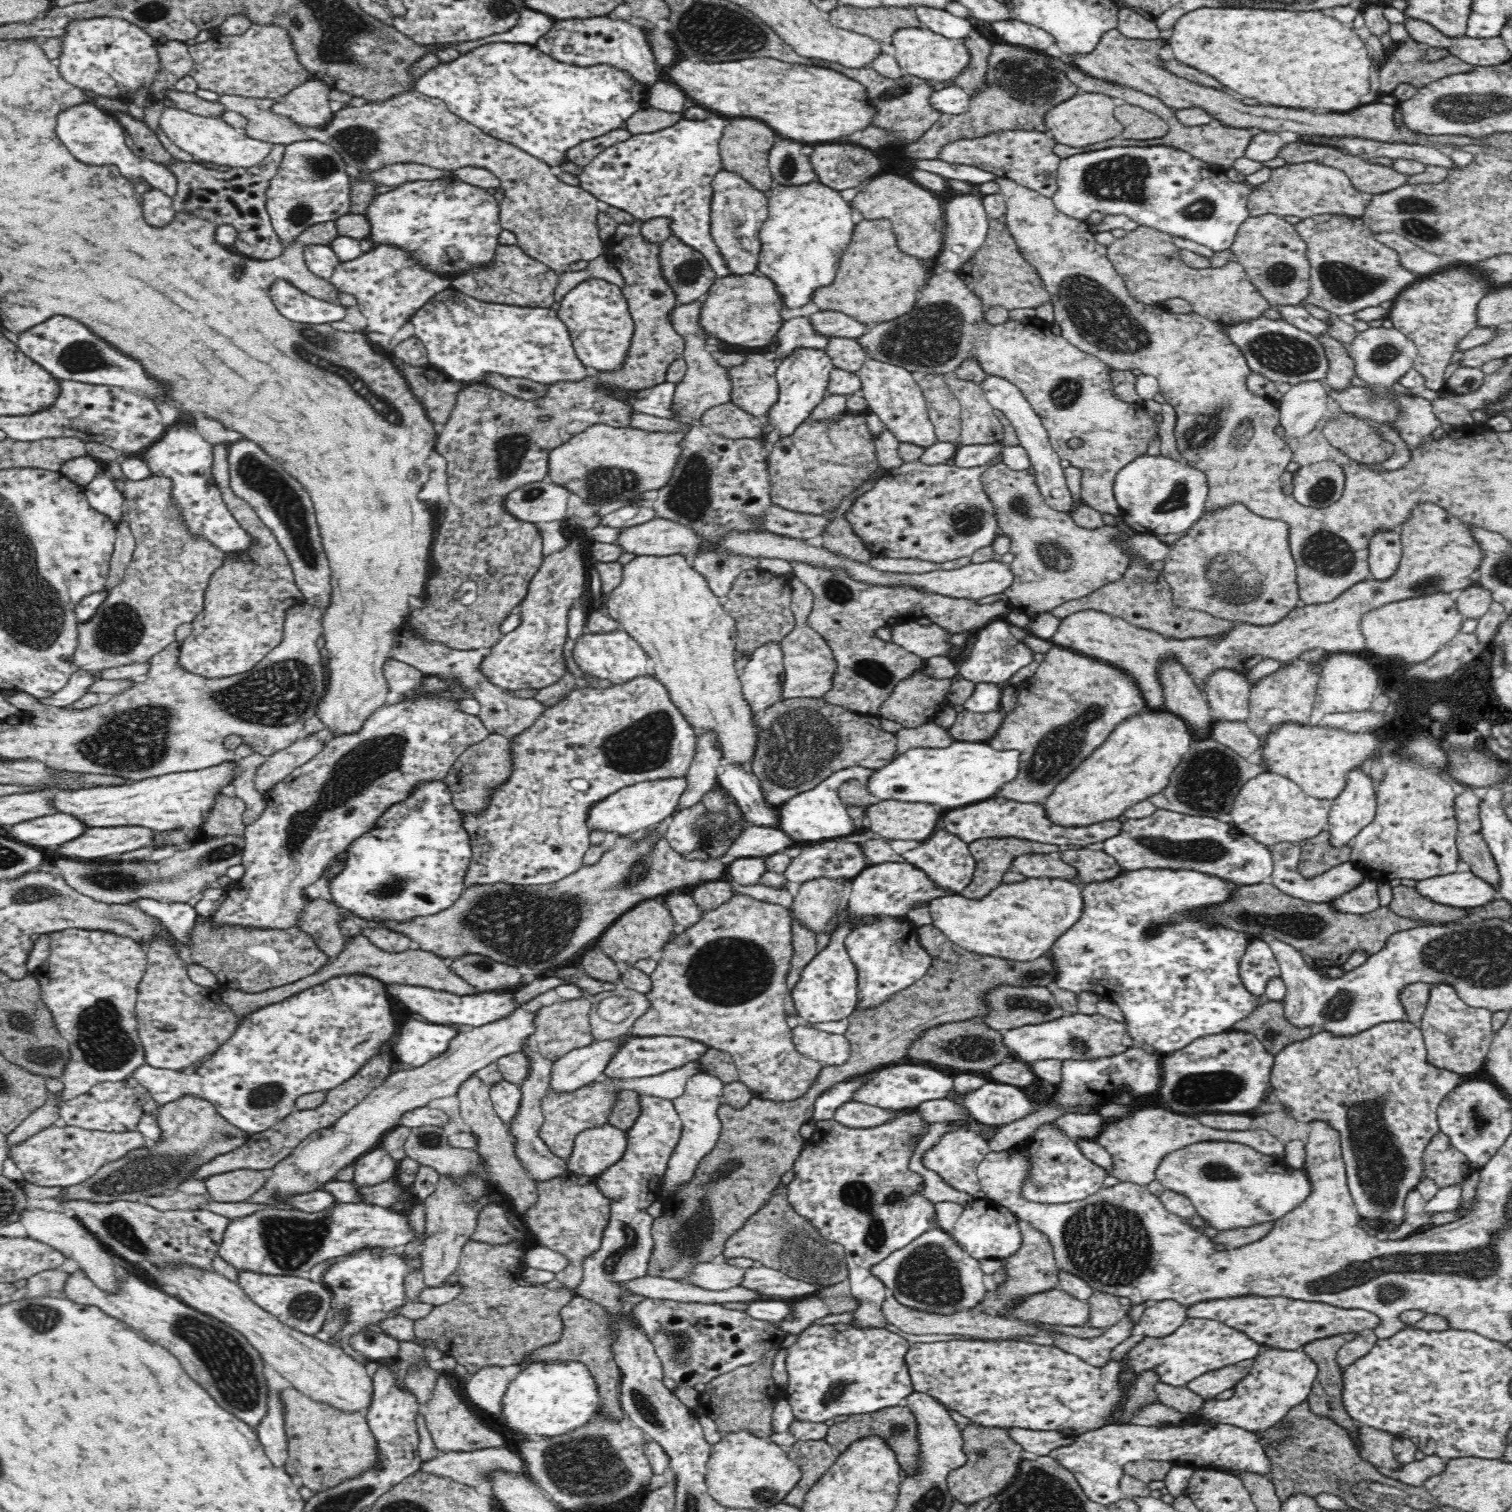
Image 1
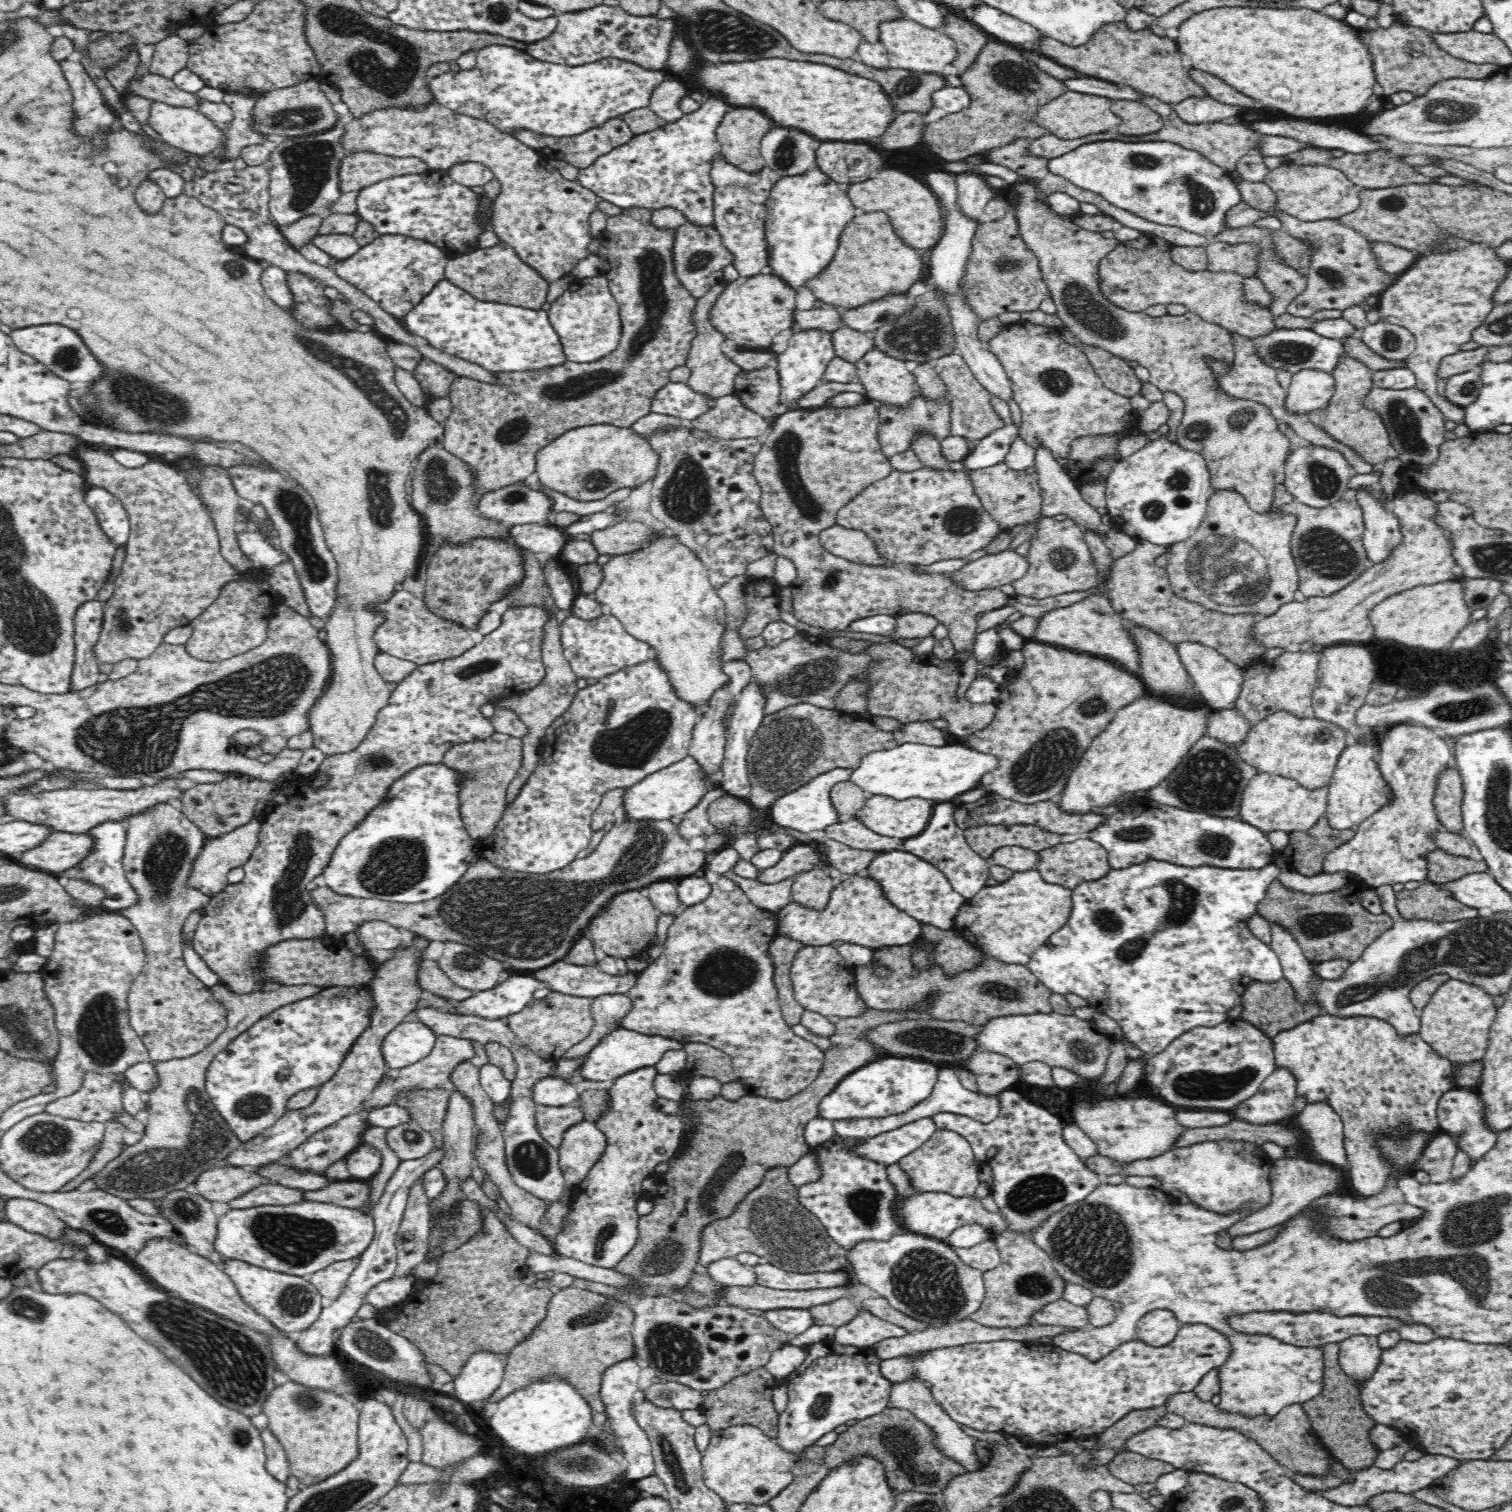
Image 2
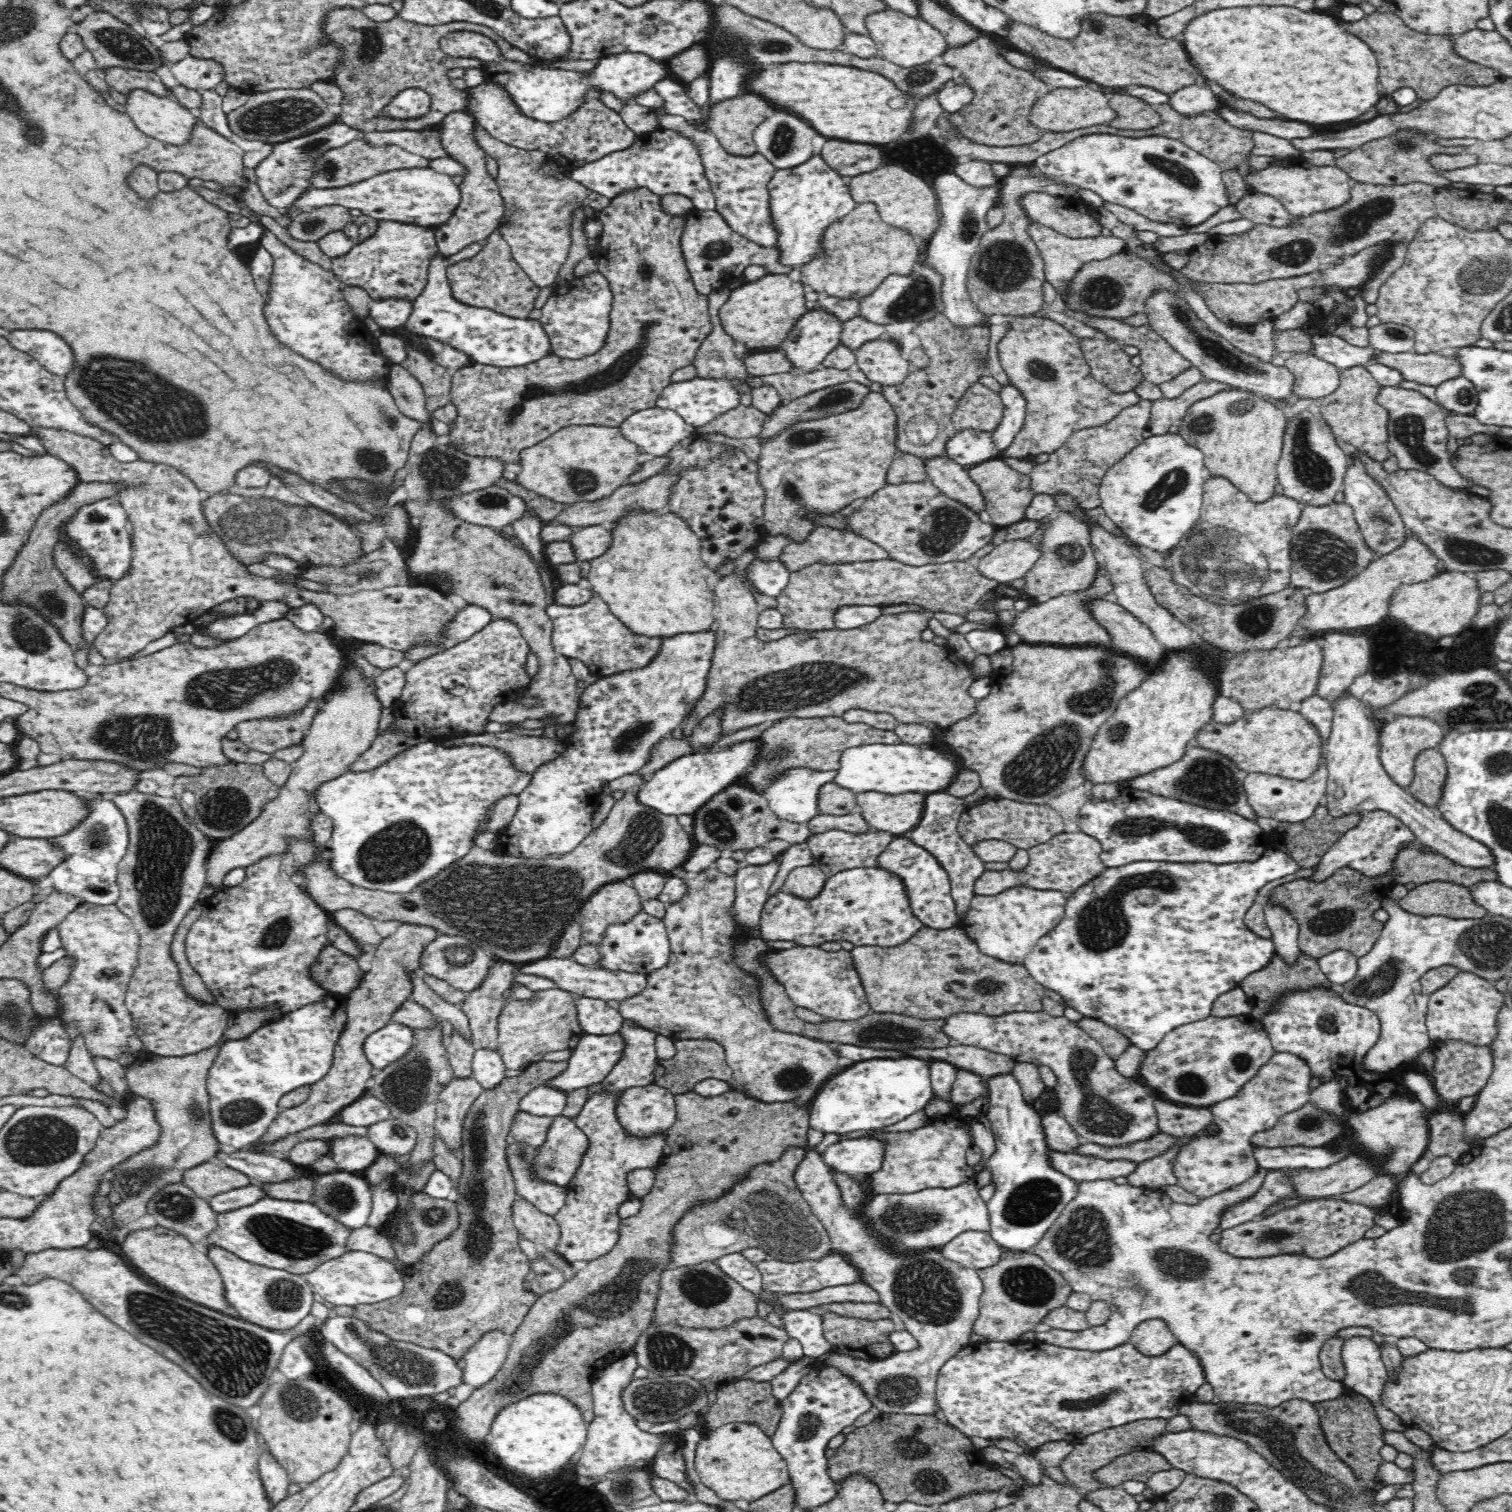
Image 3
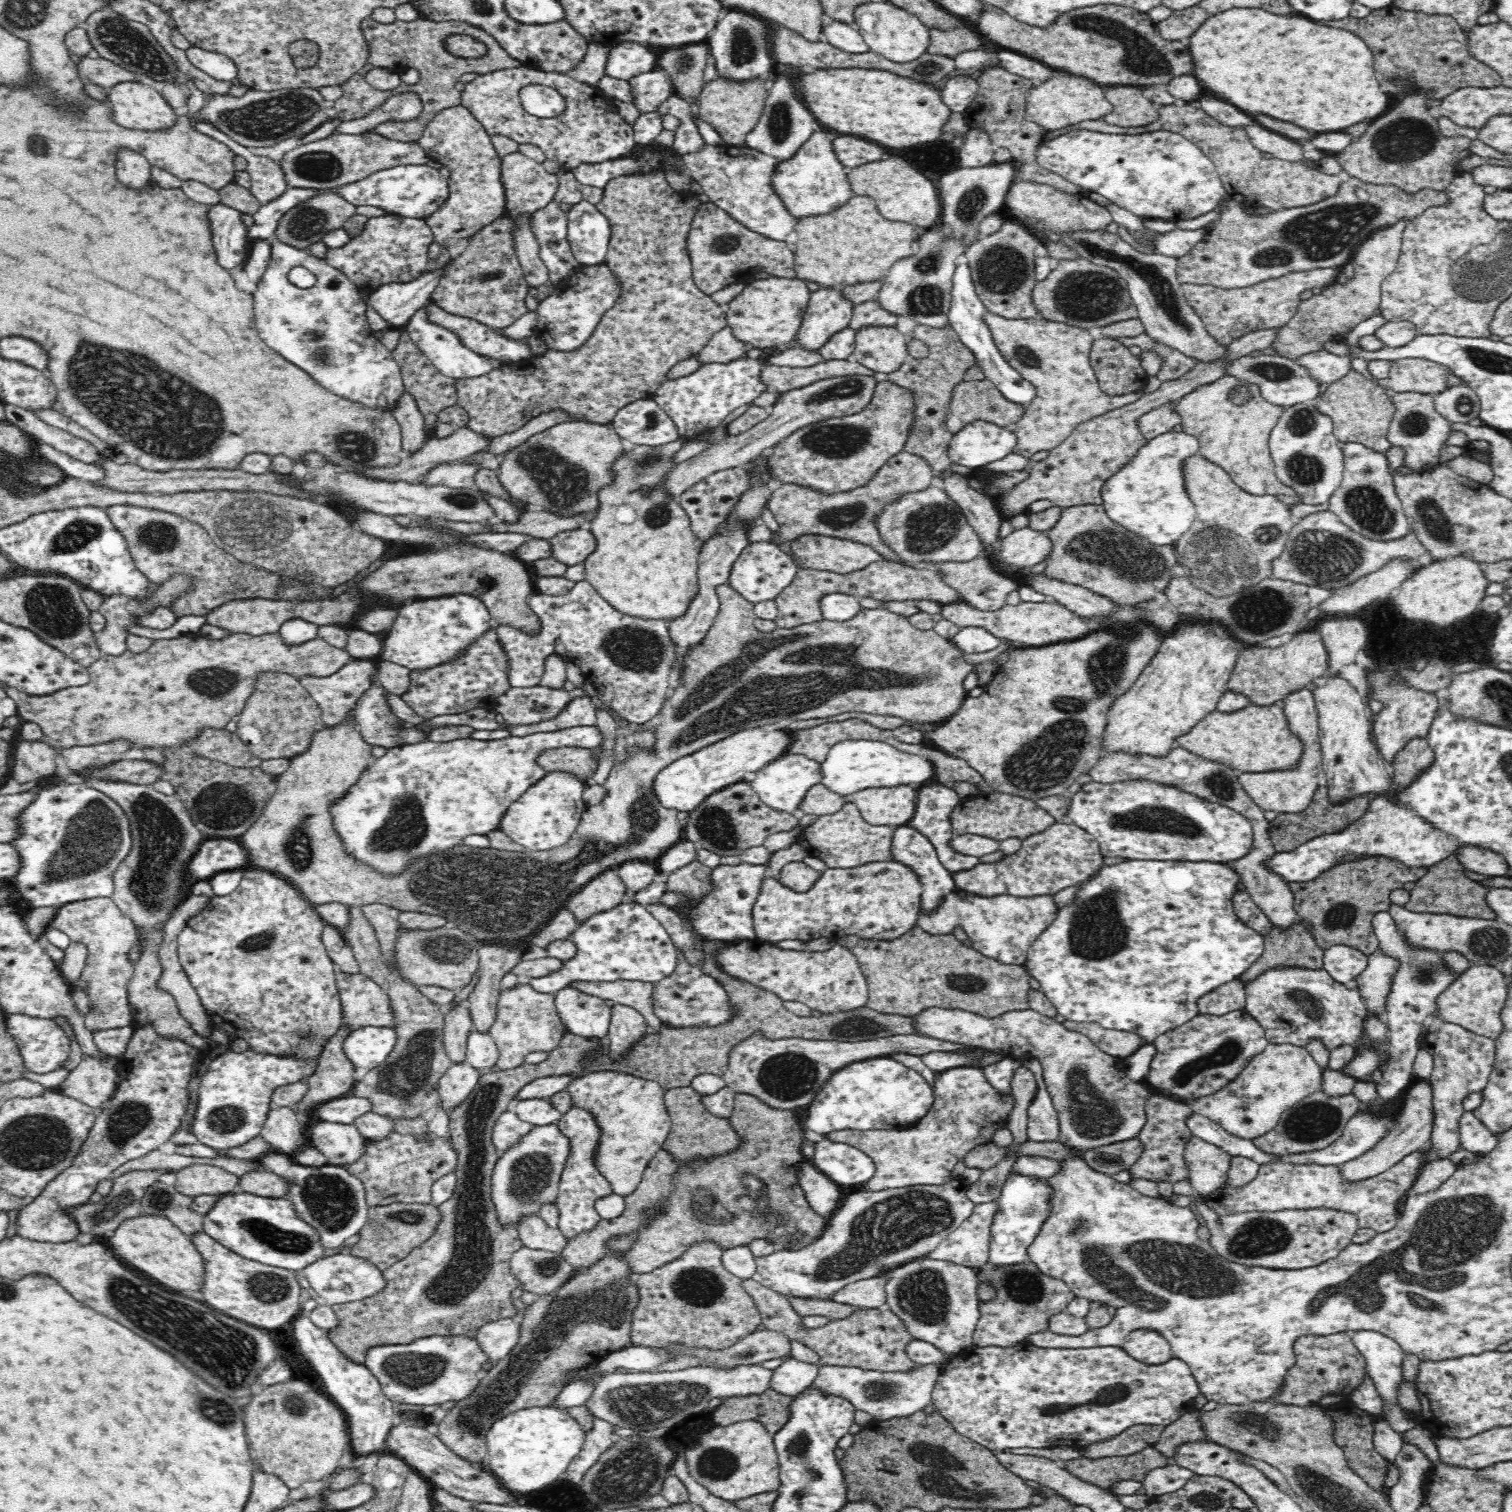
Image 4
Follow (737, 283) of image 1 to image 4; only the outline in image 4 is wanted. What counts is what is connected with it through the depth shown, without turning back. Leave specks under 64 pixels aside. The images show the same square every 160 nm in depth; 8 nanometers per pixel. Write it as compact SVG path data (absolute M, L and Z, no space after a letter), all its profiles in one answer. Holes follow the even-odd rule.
M770 275L764 279L750 279L746 281L746 287L740 292L734 300L726 306L727 326L732 329L734 337L740 342L746 342L752 348L757 349L778 347L780 344L786 344L797 340L796 334L800 328L803 315L808 307L811 292L808 290L805 282L797 278L779 278Z

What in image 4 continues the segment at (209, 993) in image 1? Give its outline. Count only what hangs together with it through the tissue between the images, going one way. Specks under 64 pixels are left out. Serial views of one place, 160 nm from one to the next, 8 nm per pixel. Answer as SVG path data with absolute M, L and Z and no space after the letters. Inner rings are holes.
M90 778L87 784L120 805L131 827L132 848L113 874L114 892L110 897L116 907L134 921L137 932L138 960L133 962L134 974L127 984L131 1027L136 1030L152 1025L161 1040L180 1040L190 1047L213 1049L216 1042L209 1035L198 1033L180 1014L174 996L157 985L163 973L159 959L163 928L173 912L191 895L188 864L206 838L193 825L189 812L176 795L154 791L151 785L138 786L122 781Z

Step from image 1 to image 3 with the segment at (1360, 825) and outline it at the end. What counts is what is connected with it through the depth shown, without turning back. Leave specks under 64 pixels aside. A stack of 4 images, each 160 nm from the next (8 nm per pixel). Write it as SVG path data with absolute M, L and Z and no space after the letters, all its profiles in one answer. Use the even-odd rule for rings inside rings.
M1346 695L1333 706L1334 716L1331 734L1329 735L1329 741L1325 746L1324 752L1325 766L1329 775L1327 792L1323 801L1326 810L1334 818L1345 817L1349 814L1356 813L1364 814L1372 811L1386 811L1396 818L1399 818L1412 831L1420 841L1420 844L1431 848L1436 853L1440 853L1462 866L1469 866L1470 868L1482 868L1482 866L1485 866L1486 868L1492 869L1494 857L1492 857L1492 851L1485 844L1474 841L1472 838L1467 837L1466 834L1462 834L1454 829L1438 809L1420 803L1409 792L1403 790L1390 779L1390 776L1385 772L1380 761L1378 726L1374 724L1368 708L1363 700L1356 699L1353 695Z

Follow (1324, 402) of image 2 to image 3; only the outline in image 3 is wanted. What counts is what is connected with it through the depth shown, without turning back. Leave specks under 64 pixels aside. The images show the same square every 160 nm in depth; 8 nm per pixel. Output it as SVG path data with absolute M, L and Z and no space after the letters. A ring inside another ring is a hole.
M1304 353L1284 356L1285 366L1294 375L1292 391L1297 400L1312 399L1320 402L1338 388L1340 369L1336 366Z

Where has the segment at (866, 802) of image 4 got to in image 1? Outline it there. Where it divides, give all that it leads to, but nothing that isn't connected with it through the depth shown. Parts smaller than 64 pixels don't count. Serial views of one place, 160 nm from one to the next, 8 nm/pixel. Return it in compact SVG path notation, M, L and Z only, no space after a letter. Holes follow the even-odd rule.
M888 800L868 807L870 829L890 840L924 842L941 823L943 811L930 804Z

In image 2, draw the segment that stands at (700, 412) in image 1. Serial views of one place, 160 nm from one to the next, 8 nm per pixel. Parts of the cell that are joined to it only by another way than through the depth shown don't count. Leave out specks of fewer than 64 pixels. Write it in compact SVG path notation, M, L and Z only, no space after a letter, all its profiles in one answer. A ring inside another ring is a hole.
M720 282L716 284L705 296L697 299L696 307L693 311L694 327L696 327L696 334L694 334L694 341L690 348L690 353L685 362L685 365L690 368L690 376L686 383L694 390L695 393L706 395L710 399L720 398L734 391L734 378L738 378L738 374L742 369L731 361L731 358L722 354L720 344L725 340L722 333L718 332L712 323L710 323L709 313L713 305L724 293L727 283Z

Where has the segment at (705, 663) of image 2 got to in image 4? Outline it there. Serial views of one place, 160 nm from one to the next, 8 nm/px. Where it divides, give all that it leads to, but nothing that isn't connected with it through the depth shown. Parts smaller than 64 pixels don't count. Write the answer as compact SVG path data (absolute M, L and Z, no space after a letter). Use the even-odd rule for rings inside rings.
M678 440L676 442L669 442L662 446L646 446L646 445L636 445L634 450L630 452L625 452L620 455L616 462L613 464L611 470L615 472L615 481L607 487L604 487L599 492L599 504L600 509L593 516L588 527L590 527L592 534L597 540L596 550L584 560L583 565L586 569L586 580L596 589L596 592L603 598L606 602L610 603L614 609L618 610L619 613L630 615L630 617L642 618L646 620L665 620L671 621L675 618L683 617L686 611L689 609L690 603L694 600L694 597L698 594L698 556L700 554L700 546L696 546L696 536L694 531L691 529L691 520L688 518L686 511L678 505L676 498L670 497L668 493L664 493L662 489L652 489L649 495L642 495L640 493L640 486L651 486L651 488L658 488L658 484L662 482L664 474L673 468L672 466L672 456L678 452L684 445L684 441Z

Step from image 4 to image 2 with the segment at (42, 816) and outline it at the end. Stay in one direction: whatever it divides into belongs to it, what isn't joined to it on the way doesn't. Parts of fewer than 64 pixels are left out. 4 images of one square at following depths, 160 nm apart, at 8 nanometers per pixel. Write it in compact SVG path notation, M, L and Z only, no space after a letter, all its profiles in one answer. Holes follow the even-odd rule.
M104 822L104 824L96 826L94 830L90 830L90 835L95 839L95 847L79 864L80 868L82 868L81 878L106 889L106 900L104 900L102 906L111 910L120 911L142 904L140 903L138 893L132 888L123 869L123 858L127 839L126 825L123 822Z

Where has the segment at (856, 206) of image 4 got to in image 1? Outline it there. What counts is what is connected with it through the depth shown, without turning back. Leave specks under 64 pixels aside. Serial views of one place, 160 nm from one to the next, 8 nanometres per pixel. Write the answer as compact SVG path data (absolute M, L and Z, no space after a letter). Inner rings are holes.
M862 220L855 224L851 243L842 253L836 278L830 286L816 290L813 301L822 312L840 312L866 326L892 322L916 306L916 292L925 287L932 272L924 269L922 259L898 250L891 222Z

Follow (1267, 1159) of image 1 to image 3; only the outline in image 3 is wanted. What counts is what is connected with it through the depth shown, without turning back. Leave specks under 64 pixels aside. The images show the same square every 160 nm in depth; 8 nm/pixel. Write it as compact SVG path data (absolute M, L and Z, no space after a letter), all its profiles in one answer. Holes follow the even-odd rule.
M1275 1052L1238 1094L1208 1107L1220 1132L1216 1136L1194 1138L1182 1146L1172 1158L1176 1184L1200 1200L1220 1194L1252 1178L1260 1166L1253 1156L1255 1147L1251 1138L1258 1132L1276 1126L1280 1117L1308 1103L1311 1078L1308 1063L1298 1055ZM1054 1151L1051 1154L1051 1163L1056 1170L1078 1182L1095 1180L1113 1180L1118 1176L1132 1174L1140 1162L1133 1160L1106 1160L1099 1156L1086 1156L1075 1152Z

